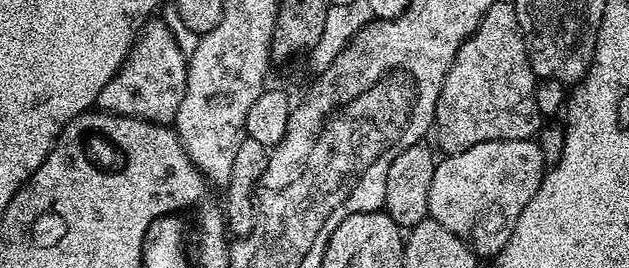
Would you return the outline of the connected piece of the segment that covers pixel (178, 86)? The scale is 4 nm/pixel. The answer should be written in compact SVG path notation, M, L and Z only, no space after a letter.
M156 17L145 23L135 36L127 59L116 70L116 75L106 81L102 93L98 93L95 106L99 110L109 111L111 115L129 115L135 119L168 125L175 120L182 105L187 76L186 51L180 48L180 43L172 36L171 29L160 17Z

